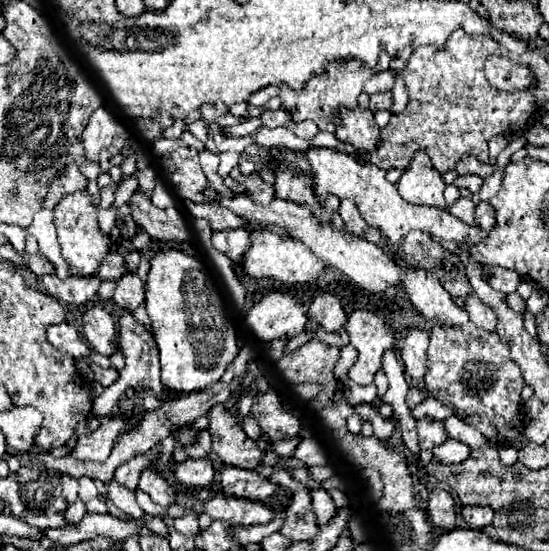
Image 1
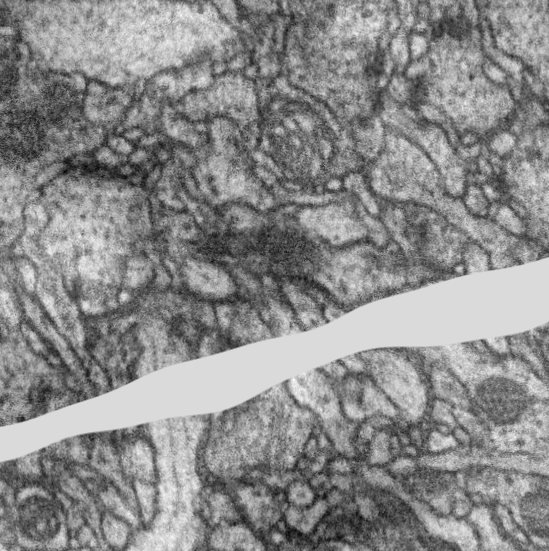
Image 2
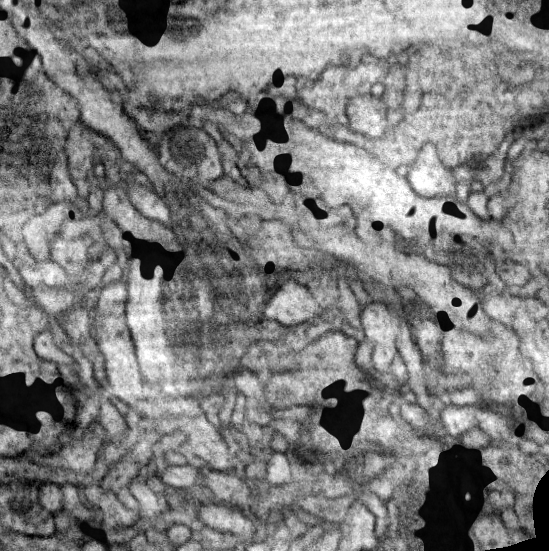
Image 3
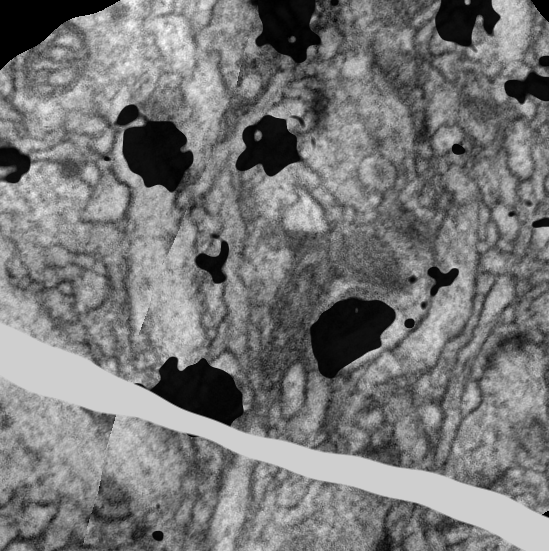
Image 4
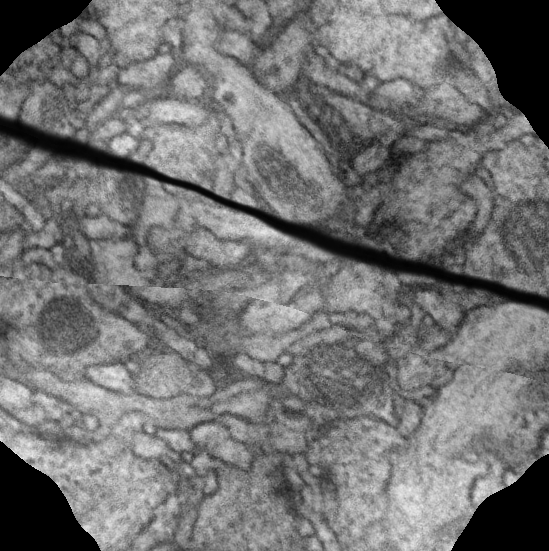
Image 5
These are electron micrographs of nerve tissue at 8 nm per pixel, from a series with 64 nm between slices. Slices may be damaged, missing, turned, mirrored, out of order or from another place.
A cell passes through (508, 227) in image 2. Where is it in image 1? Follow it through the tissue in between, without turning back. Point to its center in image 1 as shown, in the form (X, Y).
(485, 216)

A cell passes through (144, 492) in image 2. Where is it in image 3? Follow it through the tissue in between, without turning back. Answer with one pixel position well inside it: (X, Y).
(151, 504)

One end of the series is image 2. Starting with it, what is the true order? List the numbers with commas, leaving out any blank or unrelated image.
2, 5, 1, 3, 4

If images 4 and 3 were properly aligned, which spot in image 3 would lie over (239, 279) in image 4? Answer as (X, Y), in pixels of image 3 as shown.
(271, 219)

